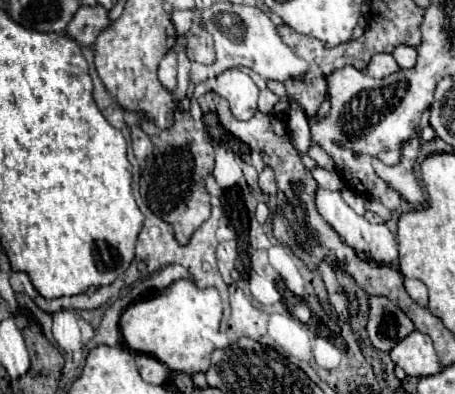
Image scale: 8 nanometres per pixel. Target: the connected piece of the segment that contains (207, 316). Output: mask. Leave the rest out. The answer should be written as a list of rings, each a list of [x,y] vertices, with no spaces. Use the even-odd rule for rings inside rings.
[[[175,280],[149,300],[129,304],[121,314],[121,334],[135,352],[155,356],[173,372],[207,372],[211,364],[213,336],[219,332],[223,304],[217,288],[199,288],[193,280]]]

